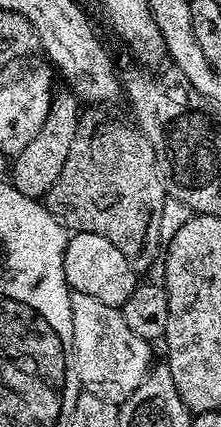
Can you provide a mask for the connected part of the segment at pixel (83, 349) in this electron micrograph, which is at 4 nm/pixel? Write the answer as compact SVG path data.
M70 292L72 305L72 371L78 374L77 382L87 395L95 395L109 403L121 405L146 379L146 372L152 366L150 360L151 344L147 340L136 337L132 329L128 329L128 321L124 321L121 310L104 305L104 301L96 301L96 297L88 297L88 293Z

